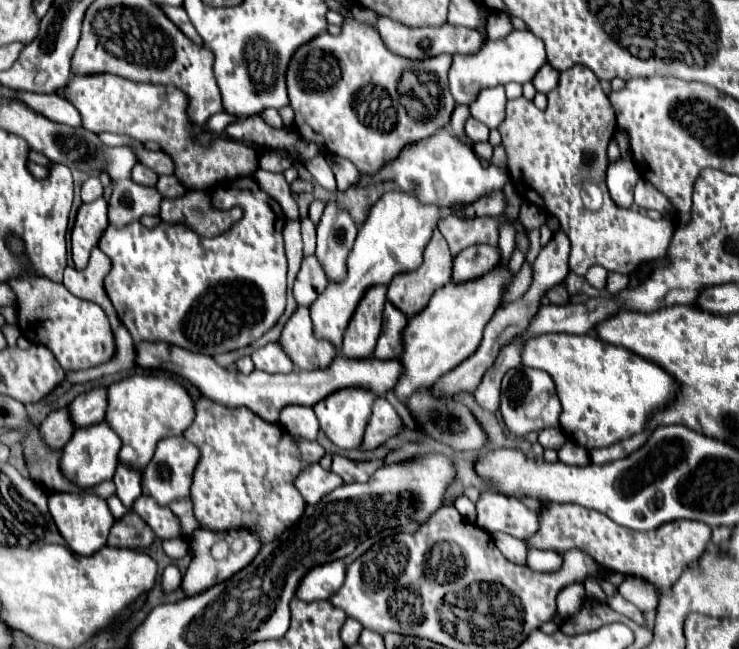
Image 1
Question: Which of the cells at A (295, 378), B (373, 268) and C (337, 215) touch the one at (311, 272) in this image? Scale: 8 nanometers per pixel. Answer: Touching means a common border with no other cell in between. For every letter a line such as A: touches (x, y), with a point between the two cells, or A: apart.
A: apart
B: touches (319, 295)
C: touches (322, 268)

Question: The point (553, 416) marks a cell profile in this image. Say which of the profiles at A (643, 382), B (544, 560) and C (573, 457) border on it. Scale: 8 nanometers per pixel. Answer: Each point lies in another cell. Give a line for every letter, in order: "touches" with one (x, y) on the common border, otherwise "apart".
A: touches (555, 387)
B: apart
C: apart

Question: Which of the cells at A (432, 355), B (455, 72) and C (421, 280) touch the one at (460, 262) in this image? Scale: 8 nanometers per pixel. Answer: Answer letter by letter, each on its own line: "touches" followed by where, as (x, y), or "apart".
A: touches (473, 280)
B: apart
C: touches (452, 268)

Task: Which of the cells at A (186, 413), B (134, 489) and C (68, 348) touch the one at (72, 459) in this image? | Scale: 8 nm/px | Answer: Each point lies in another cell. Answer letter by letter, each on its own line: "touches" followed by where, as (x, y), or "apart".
A: touches (118, 436)
B: touches (114, 471)
C: apart

